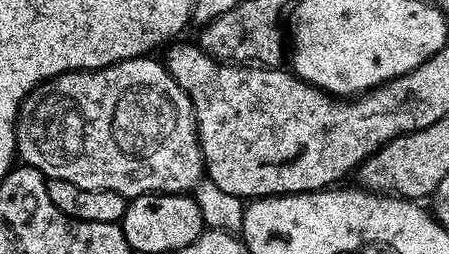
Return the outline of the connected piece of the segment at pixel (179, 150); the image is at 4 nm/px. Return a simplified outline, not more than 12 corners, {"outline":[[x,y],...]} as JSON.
{"outline":[[138,56],[39,84],[20,160],[127,198],[204,180],[198,123]]}

